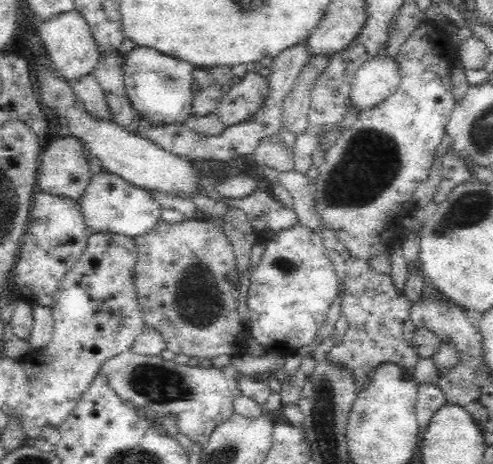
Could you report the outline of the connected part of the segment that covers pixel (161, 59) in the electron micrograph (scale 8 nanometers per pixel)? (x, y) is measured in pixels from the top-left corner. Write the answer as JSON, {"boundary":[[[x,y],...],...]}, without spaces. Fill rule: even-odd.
{"boundary":[[[135,48],[128,52],[128,55],[123,59],[123,64],[120,69],[123,73],[123,81],[125,89],[128,93],[132,108],[140,109],[148,119],[156,123],[184,121],[185,116],[192,112],[193,104],[193,77],[195,66],[190,62],[166,57],[155,50],[149,48]]]}

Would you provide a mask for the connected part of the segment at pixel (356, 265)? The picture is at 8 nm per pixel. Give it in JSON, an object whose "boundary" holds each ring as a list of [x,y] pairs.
{"boundary":[[[322,217],[321,227],[324,246],[340,282],[346,285],[341,312],[346,314],[348,328],[340,342],[325,352],[320,363],[329,366],[333,372],[347,372],[343,376],[349,380],[356,395],[369,383],[371,373],[379,365],[394,364],[413,373],[421,356],[411,345],[413,333],[417,329],[410,314],[410,298],[397,286],[391,275],[372,272],[366,259],[353,254],[344,239],[338,237],[338,231],[330,219]]]}

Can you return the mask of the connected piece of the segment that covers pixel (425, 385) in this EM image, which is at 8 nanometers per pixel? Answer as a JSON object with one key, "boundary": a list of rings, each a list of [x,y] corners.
{"boundary":[[[413,377],[413,381],[414,389],[416,389],[415,411],[418,415],[418,424],[421,431],[434,411],[447,403],[444,392],[436,382],[418,380],[415,377]]]}

